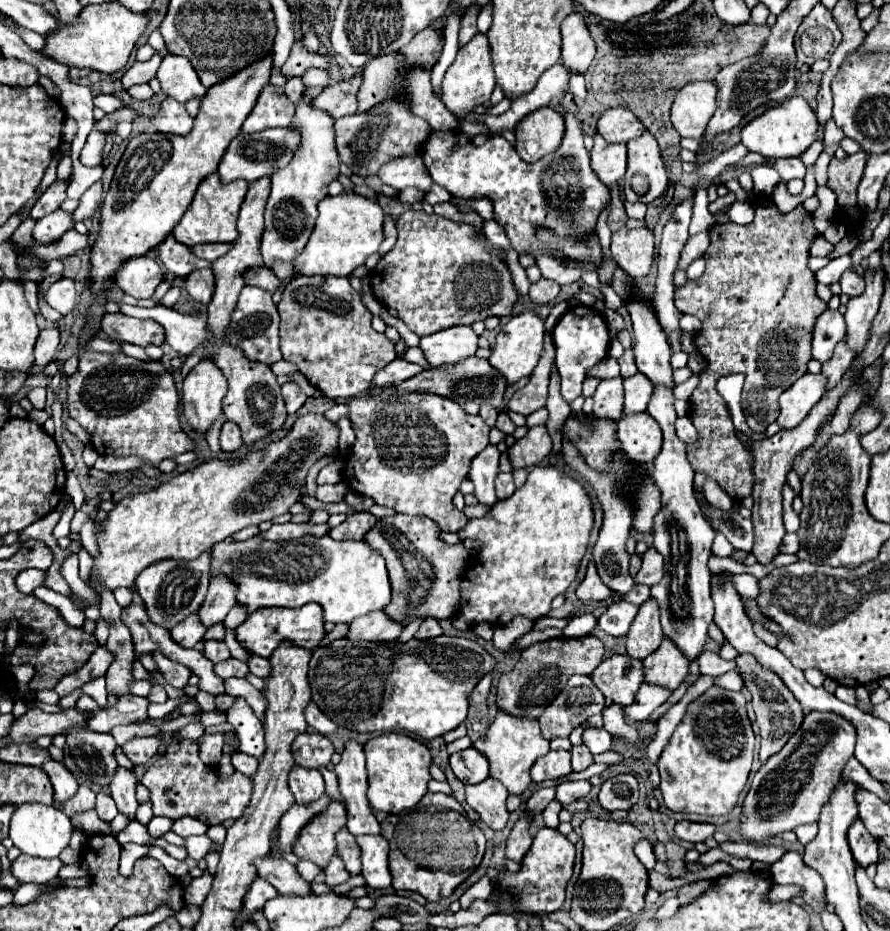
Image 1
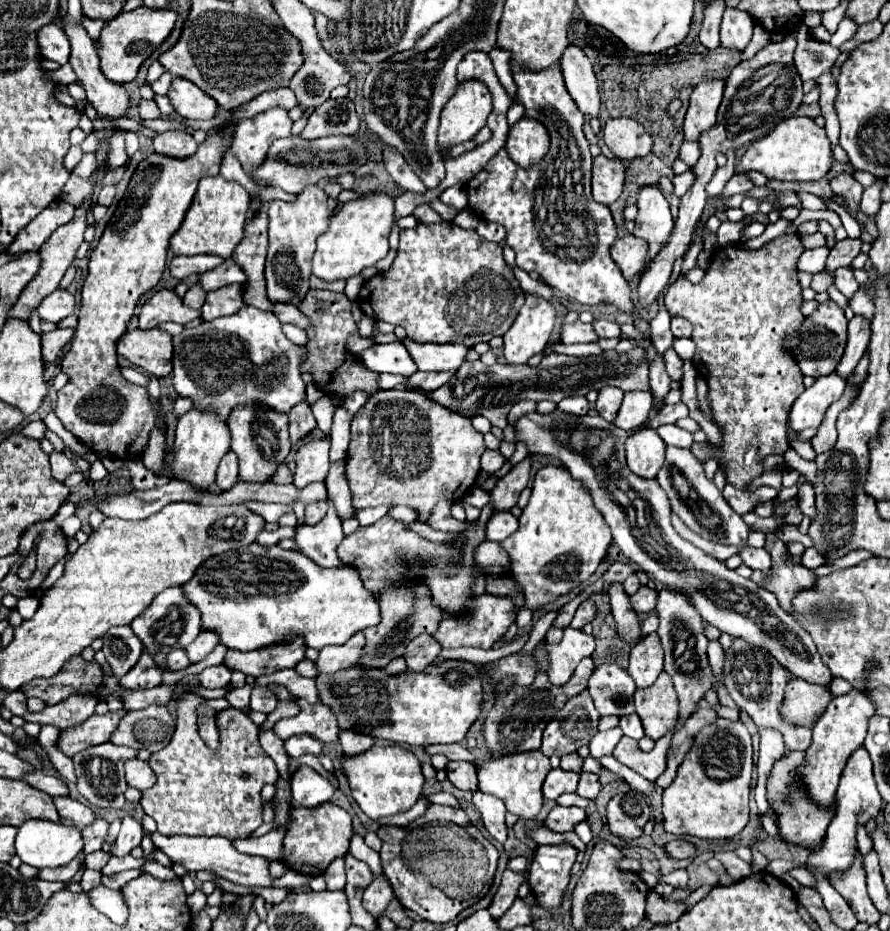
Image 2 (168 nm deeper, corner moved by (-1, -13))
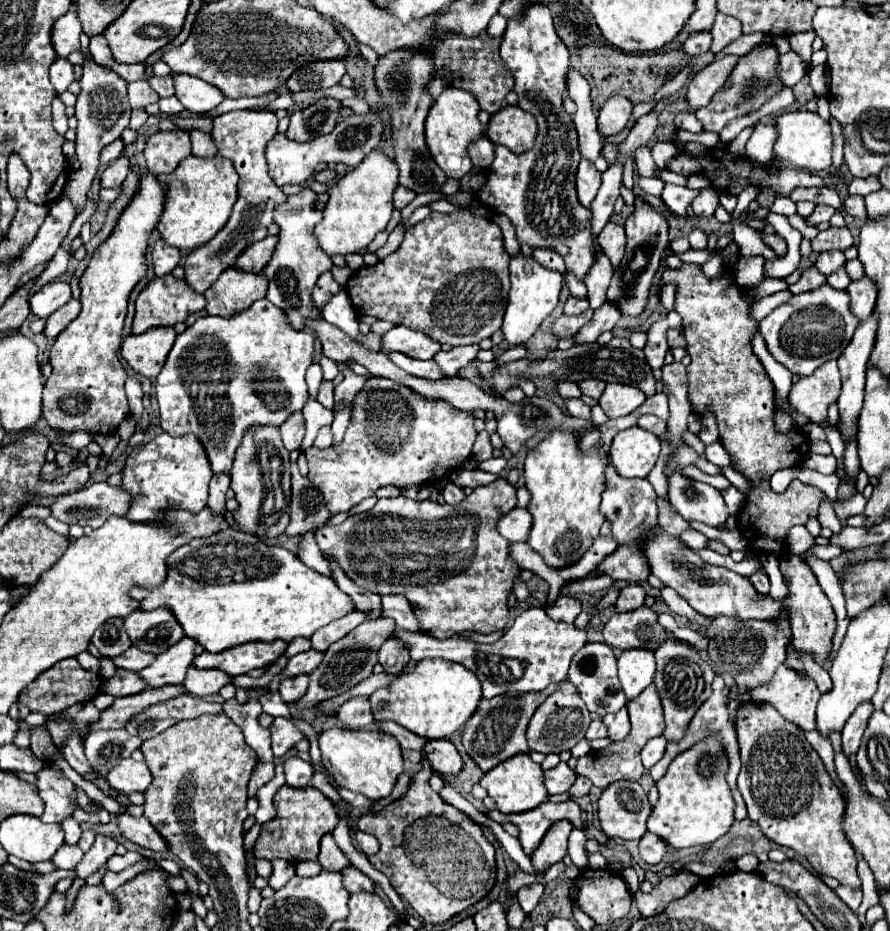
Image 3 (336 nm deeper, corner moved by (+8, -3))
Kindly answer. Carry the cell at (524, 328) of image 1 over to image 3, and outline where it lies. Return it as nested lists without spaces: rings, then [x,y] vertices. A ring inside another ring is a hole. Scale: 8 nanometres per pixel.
[[[517,253],[515,257],[511,257],[511,291],[507,297],[507,311],[501,327],[505,333],[505,341],[509,341],[509,345],[521,345],[535,333],[541,321],[555,309],[561,287],[563,275],[559,271],[539,265],[533,259],[533,255]]]

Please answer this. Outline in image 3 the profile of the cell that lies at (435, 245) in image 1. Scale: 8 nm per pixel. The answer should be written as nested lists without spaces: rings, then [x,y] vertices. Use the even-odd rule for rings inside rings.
[[[469,209],[453,213],[431,211],[429,217],[405,231],[403,243],[393,255],[385,257],[375,267],[355,271],[345,289],[359,315],[371,315],[393,325],[405,325],[413,331],[425,333],[437,343],[471,345],[489,339],[501,329],[505,295],[509,291],[509,259],[511,257],[503,247],[503,233],[495,221],[475,215]],[[493,291],[499,295],[495,303]]]

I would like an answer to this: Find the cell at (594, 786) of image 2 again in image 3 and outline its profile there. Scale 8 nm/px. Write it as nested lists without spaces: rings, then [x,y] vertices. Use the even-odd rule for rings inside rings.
[[[577,777],[575,785],[569,789],[569,793],[571,793],[571,797],[583,797],[583,795],[589,795],[591,787],[593,787],[593,783],[587,777]]]

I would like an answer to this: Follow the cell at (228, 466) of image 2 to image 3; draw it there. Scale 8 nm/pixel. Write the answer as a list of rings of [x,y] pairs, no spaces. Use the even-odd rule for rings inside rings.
[[[229,473],[213,475],[211,485],[209,485],[209,503],[207,503],[207,505],[209,505],[209,511],[211,511],[213,515],[221,515],[221,517],[227,515],[225,493],[229,491],[229,483],[231,483]]]

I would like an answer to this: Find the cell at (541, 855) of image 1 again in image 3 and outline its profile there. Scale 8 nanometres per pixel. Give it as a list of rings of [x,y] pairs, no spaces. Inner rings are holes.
[[[557,821],[549,827],[541,845],[535,849],[531,861],[537,871],[547,871],[551,865],[559,863],[567,855],[567,839],[573,825],[569,821]]]

